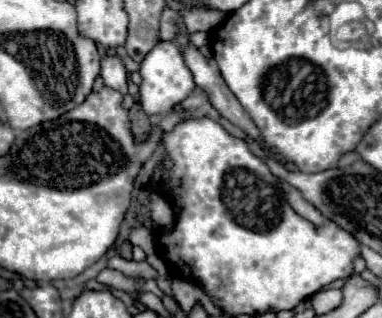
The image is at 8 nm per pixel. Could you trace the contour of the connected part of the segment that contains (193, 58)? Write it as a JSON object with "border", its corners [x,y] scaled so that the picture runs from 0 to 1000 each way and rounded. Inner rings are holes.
{"border":[[[469,107],[458,138],[469,145],[469,157],[479,170],[479,189],[484,189],[490,214],[500,220],[500,233],[510,245],[510,264],[542,296],[542,308],[558,327],[558,340],[579,365],[589,365],[605,390],[615,390],[631,409],[641,409],[652,421],[652,434],[678,440],[678,409],[668,403],[668,390],[657,384],[647,352],[631,340],[626,314],[610,302],[610,289],[599,289],[589,252],[579,245],[568,195],[558,182],[531,176],[521,164],[521,151],[510,151],[500,138],[490,107]]]}

